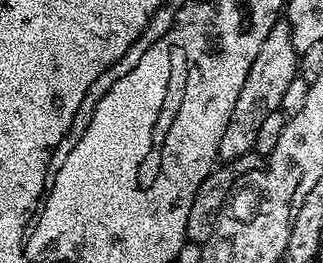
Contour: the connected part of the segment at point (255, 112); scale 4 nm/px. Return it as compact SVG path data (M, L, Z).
M280 18L269 30L269 38L261 42L261 50L257 50L257 58L253 58L253 66L249 66L249 74L245 74L245 86L241 86L241 94L237 94L237 102L233 102L233 114L229 114L229 126L225 126L225 134L221 134L219 160L226 162L236 160L252 151L257 142L257 129L269 114L280 111L281 98L285 98L285 90L289 82L299 75L300 53L295 51L290 26L286 19Z

